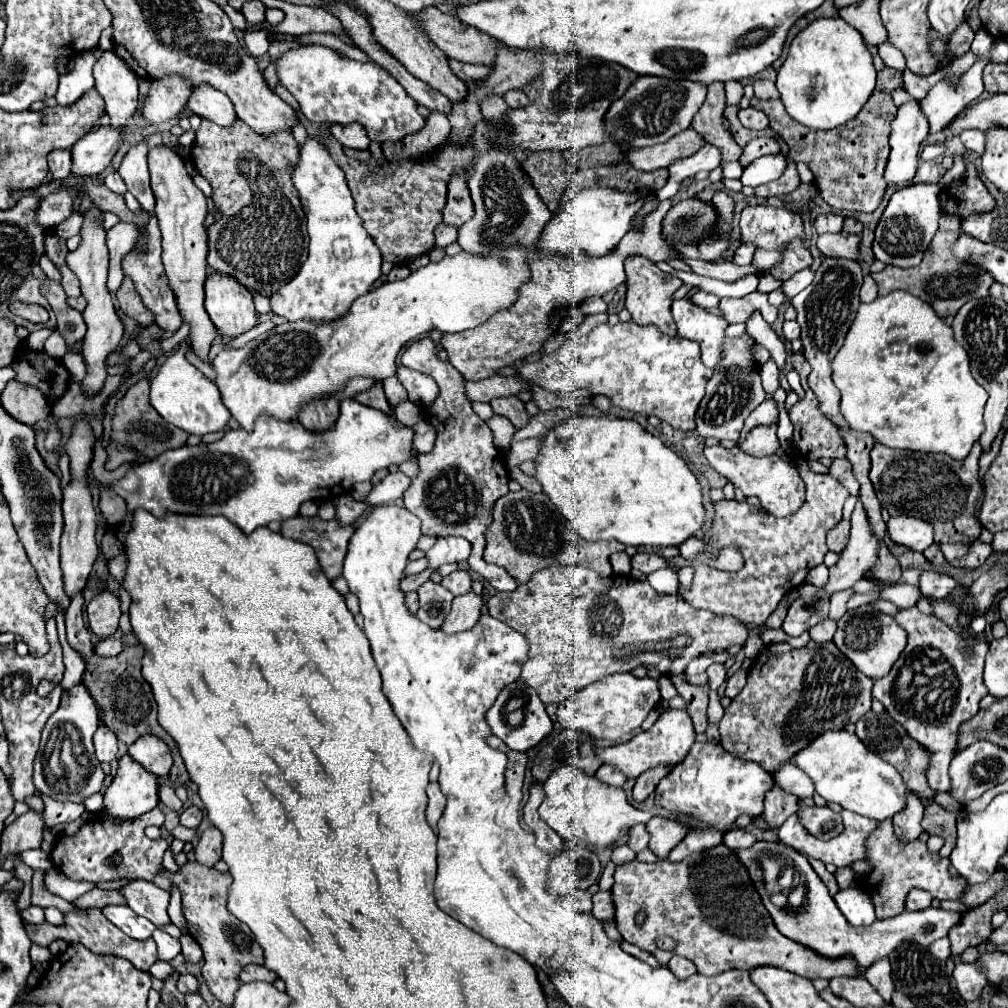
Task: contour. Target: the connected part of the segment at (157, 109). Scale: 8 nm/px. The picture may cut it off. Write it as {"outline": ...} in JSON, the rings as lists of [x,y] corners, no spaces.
{"outline":[[[161,79],[161,83],[151,81],[151,91],[143,105],[145,121],[159,125],[179,115],[193,87],[195,85],[181,83],[181,79]]]}

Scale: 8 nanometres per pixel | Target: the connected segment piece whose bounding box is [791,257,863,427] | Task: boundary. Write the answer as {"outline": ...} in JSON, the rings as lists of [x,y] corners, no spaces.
{"outline":[[[823,257],[821,265],[815,271],[813,283],[791,299],[793,307],[797,309],[797,323],[801,325],[801,343],[803,343],[805,359],[811,363],[809,387],[815,391],[819,399],[821,413],[839,427],[847,427],[847,423],[839,413],[839,391],[831,381],[831,361],[837,355],[839,347],[843,345],[843,339],[859,309],[861,283],[863,283],[863,275],[857,261]]]}

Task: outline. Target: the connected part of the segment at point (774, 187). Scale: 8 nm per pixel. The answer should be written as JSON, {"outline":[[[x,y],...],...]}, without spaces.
{"outline":[[[787,161],[787,169],[785,173],[777,179],[777,181],[771,181],[767,185],[761,185],[755,189],[755,195],[757,197],[771,197],[771,195],[777,195],[777,197],[783,197],[785,193],[791,193],[793,189],[797,189],[801,185],[801,179],[799,179],[799,173],[797,173],[797,167],[793,161]]]}

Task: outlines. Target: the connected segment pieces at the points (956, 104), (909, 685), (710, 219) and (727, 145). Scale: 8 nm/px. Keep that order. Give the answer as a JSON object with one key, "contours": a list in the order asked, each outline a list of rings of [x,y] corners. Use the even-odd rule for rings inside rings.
{"contours":[[[[991,49],[977,59],[977,63],[963,75],[961,83],[957,87],[951,87],[943,81],[939,81],[925,99],[921,99],[921,111],[925,119],[929,121],[929,135],[939,133],[945,125],[949,125],[951,119],[955,119],[971,101],[979,99],[983,95],[983,81],[981,73],[983,67],[991,61]]],[[[909,607],[899,609],[893,619],[907,631],[907,647],[891,667],[889,675],[875,681],[873,697],[885,705],[885,711],[899,721],[917,743],[931,751],[931,763],[927,769],[929,787],[933,791],[949,791],[947,765],[953,759],[957,727],[979,711],[979,701],[987,695],[983,683],[987,643],[977,643],[975,655],[965,659],[965,643],[961,643],[959,635],[939,617]]],[[[685,199],[673,205],[661,223],[661,235],[669,247],[673,243],[699,245],[707,237],[717,235],[719,213],[709,201]]],[[[711,83],[707,87],[707,99],[693,117],[691,127],[703,135],[703,139],[721,151],[722,161],[738,161],[743,149],[735,142],[733,137],[723,129],[721,115],[725,109],[725,85]]]]}

